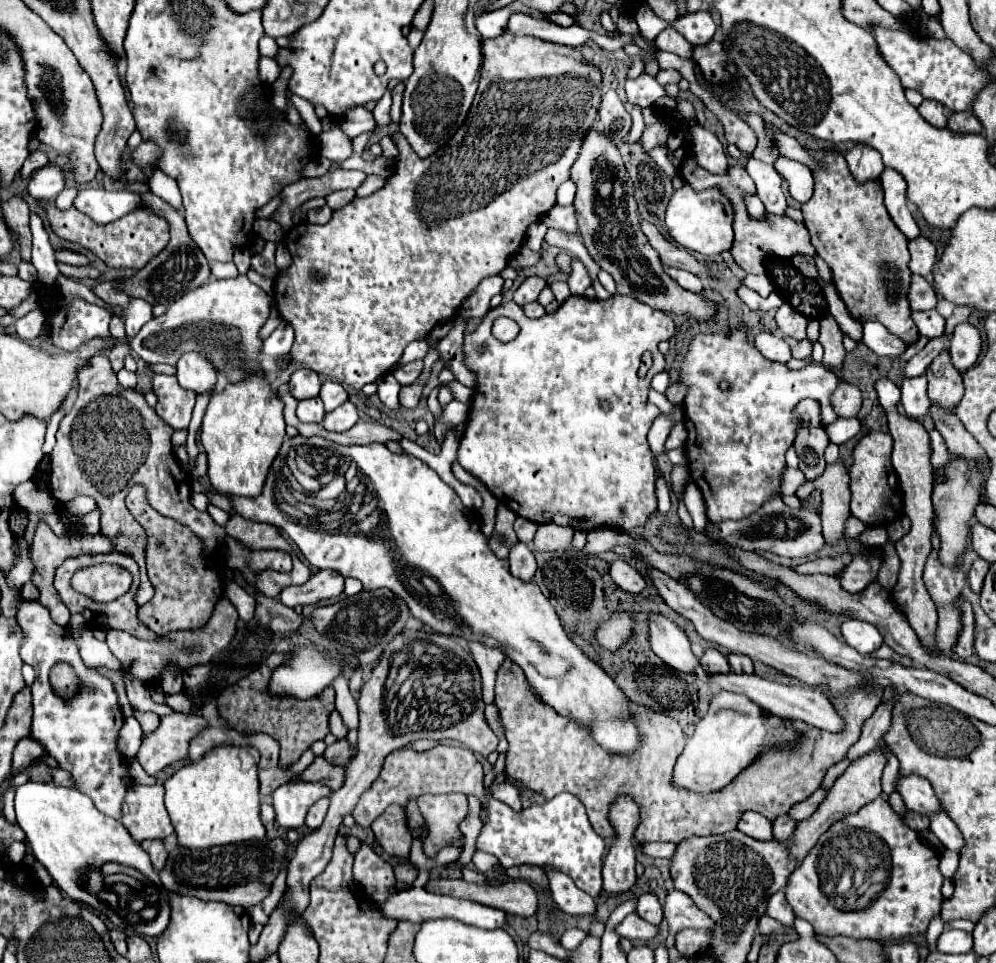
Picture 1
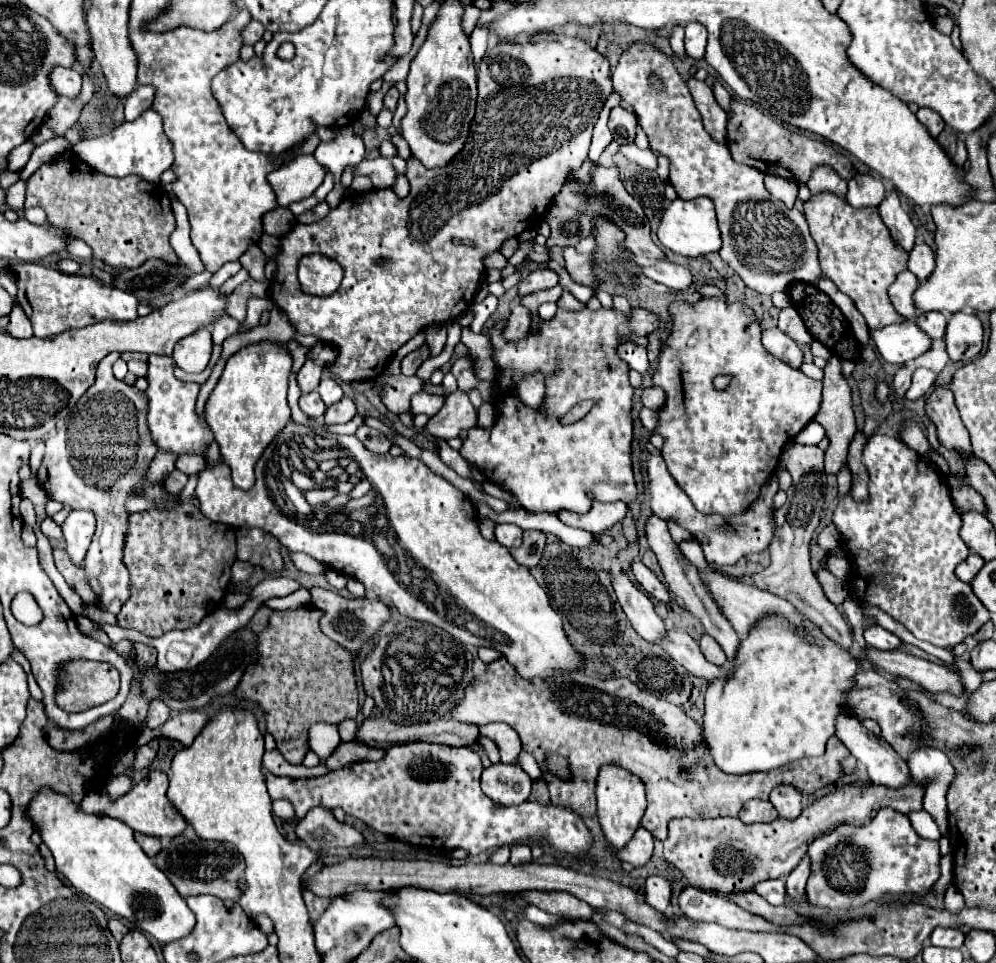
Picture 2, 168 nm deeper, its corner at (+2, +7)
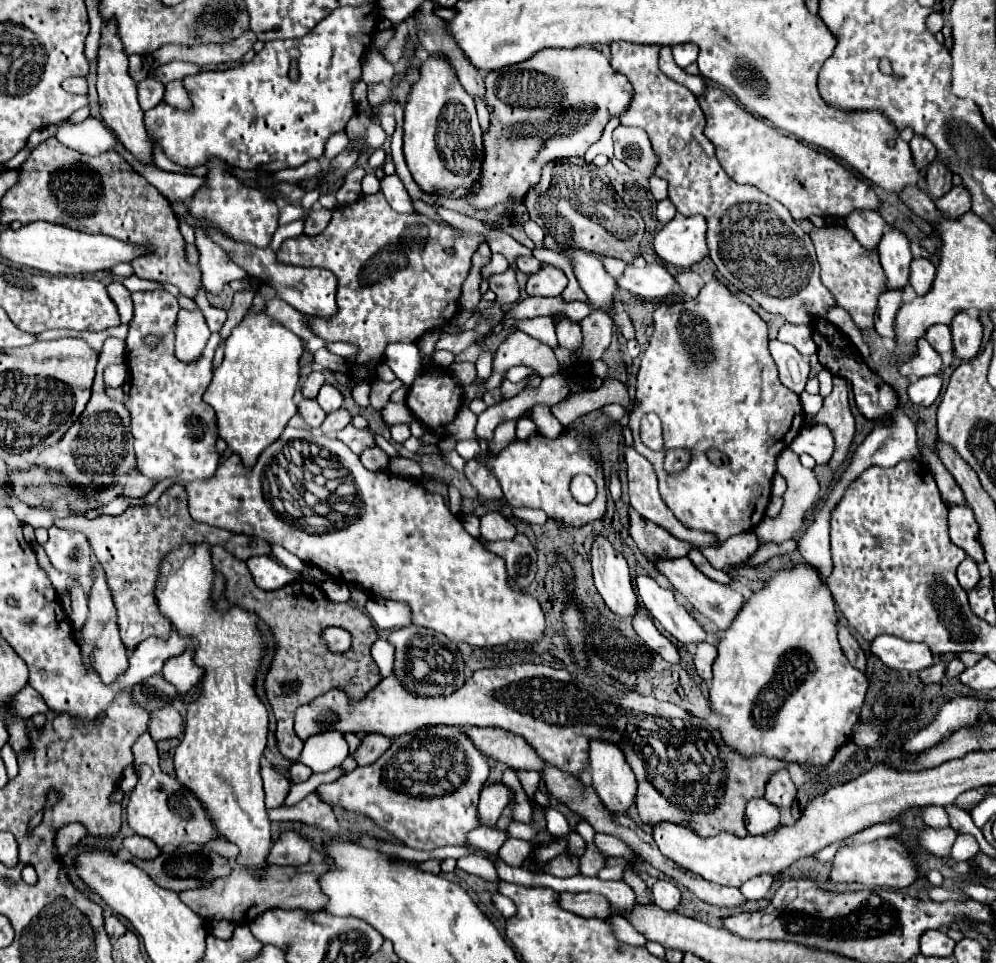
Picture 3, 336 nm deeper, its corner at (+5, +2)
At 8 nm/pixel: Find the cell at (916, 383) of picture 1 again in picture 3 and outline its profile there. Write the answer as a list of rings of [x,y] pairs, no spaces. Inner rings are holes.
[[[932,375],[932,377],[924,377],[924,379],[918,379],[918,381],[910,383],[908,397],[914,405],[930,407],[938,399],[940,389],[942,389],[942,377]]]

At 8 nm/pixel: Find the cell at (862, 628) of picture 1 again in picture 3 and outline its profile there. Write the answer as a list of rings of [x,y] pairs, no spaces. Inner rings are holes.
[[[880,635],[872,641],[872,653],[882,659],[882,663],[894,671],[918,673],[930,667],[932,651],[924,643],[908,643],[900,637]]]

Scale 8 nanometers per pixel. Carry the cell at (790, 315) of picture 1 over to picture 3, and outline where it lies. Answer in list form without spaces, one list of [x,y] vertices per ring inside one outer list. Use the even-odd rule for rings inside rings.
[[[786,323],[780,331],[778,331],[778,339],[782,343],[790,343],[794,345],[802,355],[812,355],[816,353],[816,343],[812,339],[812,331],[804,325],[790,325]]]

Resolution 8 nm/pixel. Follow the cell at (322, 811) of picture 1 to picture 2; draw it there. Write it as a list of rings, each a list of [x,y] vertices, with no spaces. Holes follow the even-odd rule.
[[[311,808],[297,824],[299,840],[311,850],[329,850],[337,846],[357,846],[365,842],[365,836],[349,824],[333,818],[329,808]]]

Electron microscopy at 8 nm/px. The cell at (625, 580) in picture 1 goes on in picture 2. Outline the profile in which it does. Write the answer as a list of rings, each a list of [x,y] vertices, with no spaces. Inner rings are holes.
[[[635,560],[635,562],[631,564],[631,570],[633,570],[635,580],[643,586],[643,590],[645,590],[647,594],[651,594],[653,598],[657,598],[657,600],[661,600],[661,602],[671,602],[671,596],[669,596],[667,588],[657,580],[657,576],[655,576],[641,560]]]

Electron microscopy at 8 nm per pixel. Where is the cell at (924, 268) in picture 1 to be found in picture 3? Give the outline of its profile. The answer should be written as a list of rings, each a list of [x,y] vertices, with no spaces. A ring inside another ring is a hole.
[[[914,259],[912,271],[910,271],[910,285],[918,295],[926,295],[932,287],[936,275],[936,267],[928,259]]]

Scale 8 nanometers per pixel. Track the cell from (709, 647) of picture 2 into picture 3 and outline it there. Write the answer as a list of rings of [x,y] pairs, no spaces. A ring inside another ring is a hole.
[[[700,643],[698,651],[694,655],[694,667],[696,667],[696,673],[704,681],[712,679],[712,665],[714,665],[714,661],[716,661],[716,647],[710,645],[710,643]]]

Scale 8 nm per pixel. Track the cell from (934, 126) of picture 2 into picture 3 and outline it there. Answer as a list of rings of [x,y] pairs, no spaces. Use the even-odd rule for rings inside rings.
[[[916,135],[910,141],[910,151],[912,151],[914,165],[920,169],[920,173],[926,173],[928,165],[936,159],[936,147],[932,147],[932,143],[926,137]]]

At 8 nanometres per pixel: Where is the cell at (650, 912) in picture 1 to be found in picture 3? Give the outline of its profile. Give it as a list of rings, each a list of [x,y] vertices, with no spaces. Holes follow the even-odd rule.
[[[660,879],[652,887],[652,901],[664,911],[674,911],[680,903],[680,891],[674,883]]]

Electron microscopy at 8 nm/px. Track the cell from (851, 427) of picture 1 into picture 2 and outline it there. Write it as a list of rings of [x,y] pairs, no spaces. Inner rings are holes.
[[[811,422],[795,440],[803,444],[817,444],[825,436],[825,428],[819,422]]]

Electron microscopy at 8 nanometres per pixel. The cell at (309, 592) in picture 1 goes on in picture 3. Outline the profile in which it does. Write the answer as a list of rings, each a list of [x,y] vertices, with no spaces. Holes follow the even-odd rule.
[[[186,649],[180,657],[168,659],[164,663],[164,679],[172,683],[178,691],[178,695],[186,695],[198,681],[200,681],[200,667],[192,661],[192,653]]]

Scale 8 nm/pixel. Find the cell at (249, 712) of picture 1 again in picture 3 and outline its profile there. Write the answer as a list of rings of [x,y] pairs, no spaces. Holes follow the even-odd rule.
[[[212,547],[214,565],[226,577],[224,595],[228,601],[254,611],[270,627],[276,637],[276,657],[266,675],[266,695],[270,699],[272,711],[278,721],[276,739],[282,755],[290,761],[298,761],[302,751],[302,741],[294,733],[294,713],[300,705],[314,701],[316,697],[328,693],[334,687],[346,689],[354,699],[364,697],[374,689],[382,677],[376,663],[370,657],[370,645],[378,639],[372,619],[360,611],[354,603],[334,603],[324,591],[310,581],[292,581],[276,591],[264,591],[256,587],[248,565],[228,553],[224,547]],[[328,627],[342,627],[352,635],[352,647],[346,653],[332,653],[324,647],[320,633]]]

